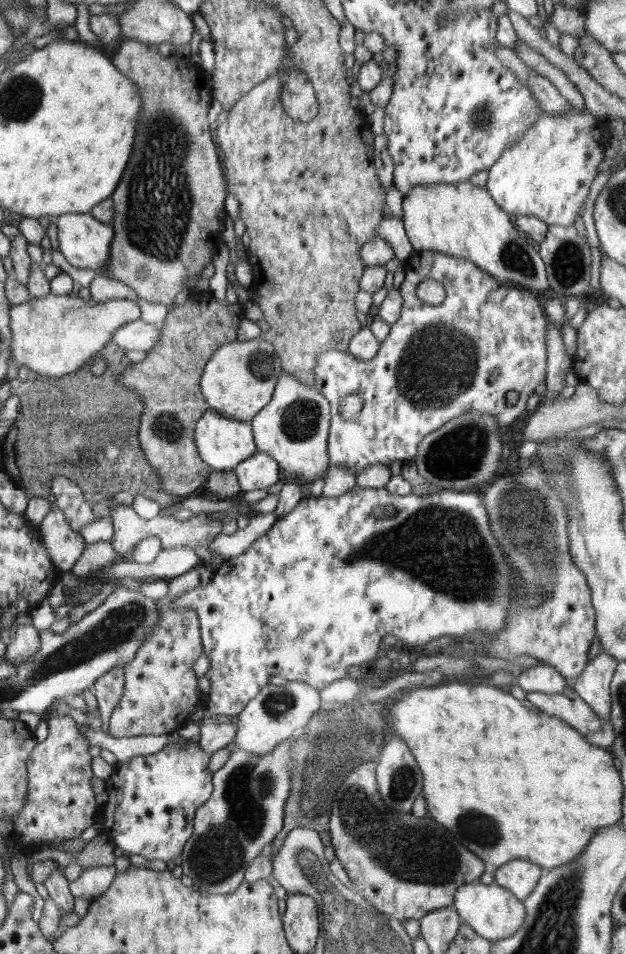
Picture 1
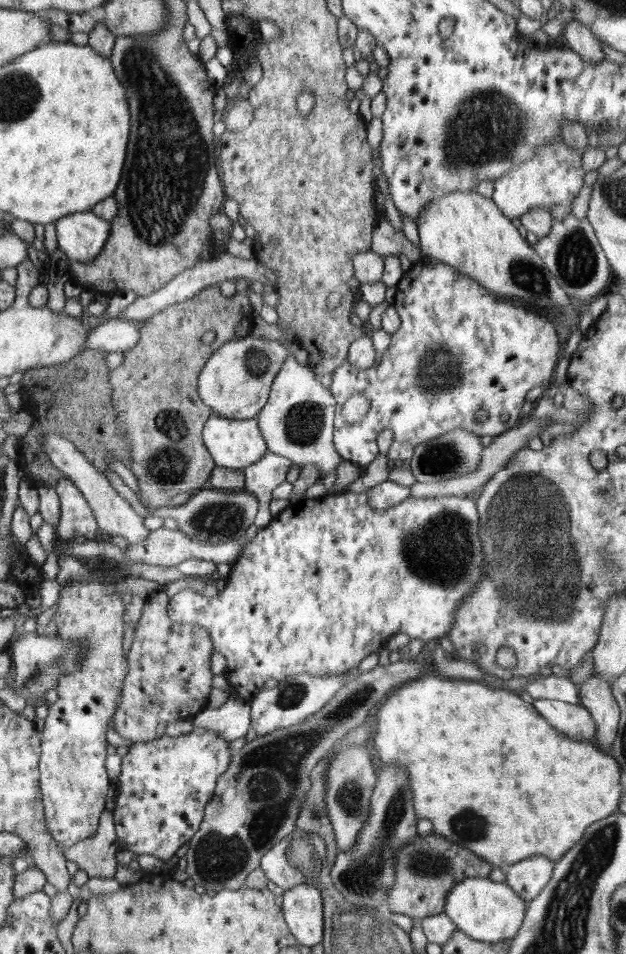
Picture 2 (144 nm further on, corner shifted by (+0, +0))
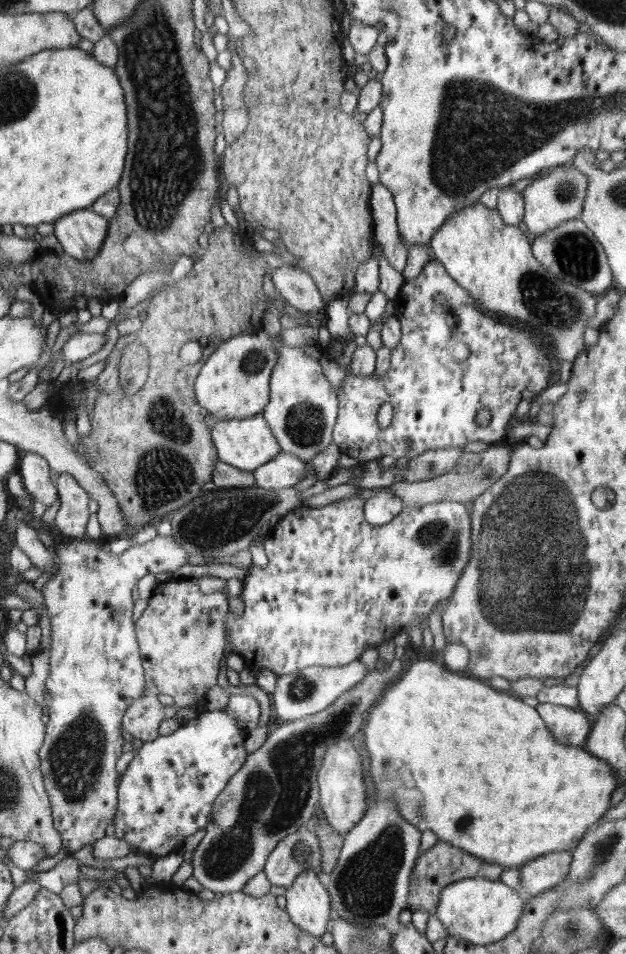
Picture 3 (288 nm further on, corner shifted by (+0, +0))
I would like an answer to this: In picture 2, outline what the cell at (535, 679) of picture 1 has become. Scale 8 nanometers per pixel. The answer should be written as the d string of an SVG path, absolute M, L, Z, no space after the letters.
M555 672L553 676L531 680L527 684L527 694L533 700L557 700L563 704L579 704L579 688L569 680L567 674Z

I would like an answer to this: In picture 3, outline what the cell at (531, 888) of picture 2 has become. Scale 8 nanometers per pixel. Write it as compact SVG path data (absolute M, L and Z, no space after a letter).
M571 850L567 852L555 852L547 856L537 856L531 862L523 864L519 870L521 874L521 896L527 900L529 896L539 896L547 890L557 888L565 876L569 874L573 862Z

